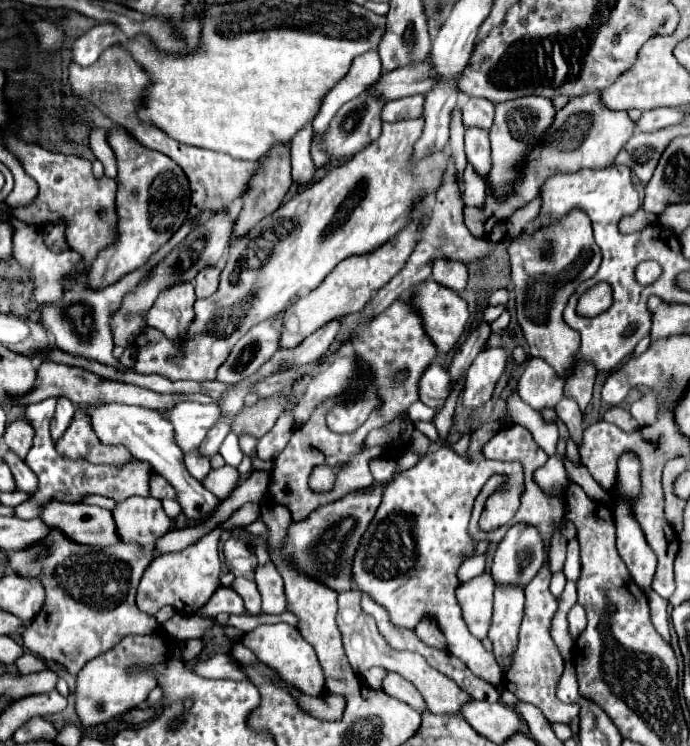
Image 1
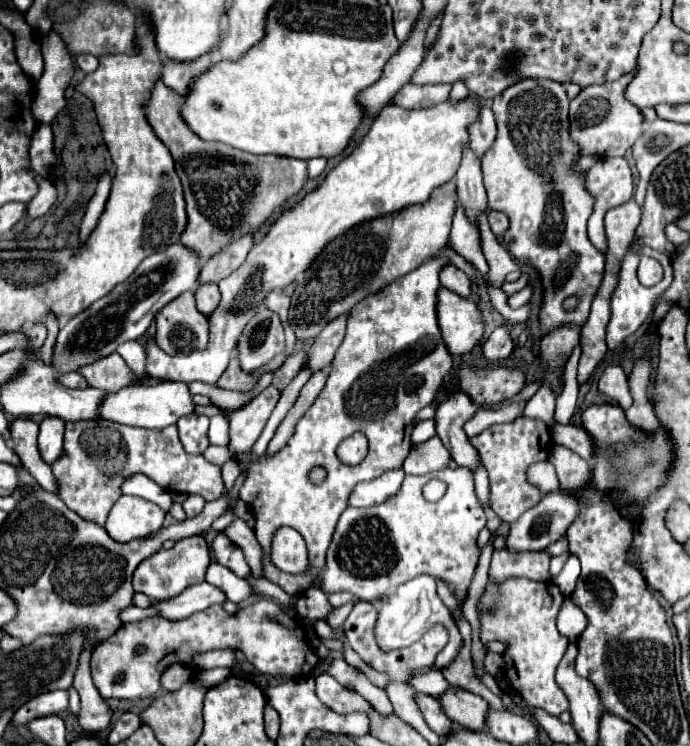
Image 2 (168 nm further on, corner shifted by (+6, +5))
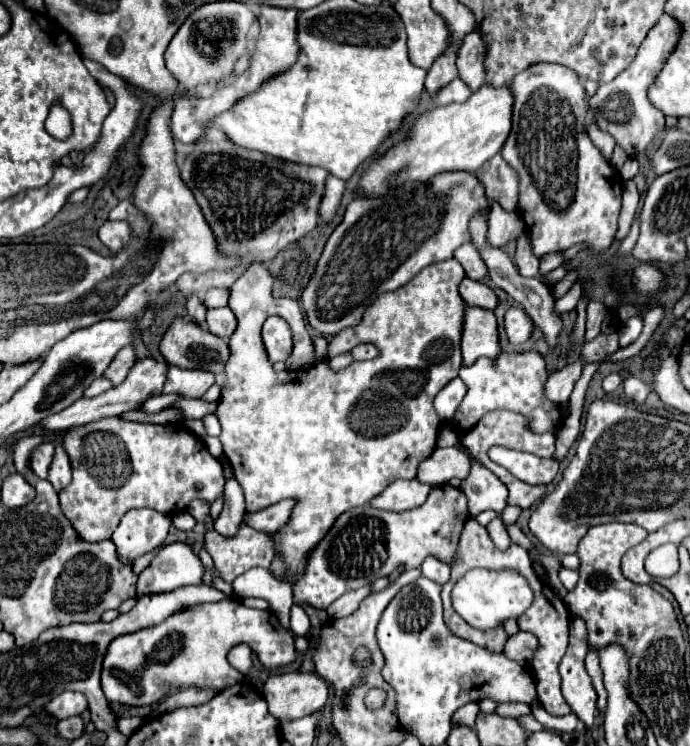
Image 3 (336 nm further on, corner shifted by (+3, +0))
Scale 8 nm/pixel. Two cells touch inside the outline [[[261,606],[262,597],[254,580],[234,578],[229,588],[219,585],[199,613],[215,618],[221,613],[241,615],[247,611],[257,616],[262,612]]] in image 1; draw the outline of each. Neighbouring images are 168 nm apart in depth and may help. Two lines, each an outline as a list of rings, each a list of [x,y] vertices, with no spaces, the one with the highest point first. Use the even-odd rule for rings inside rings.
[[[234,578],[233,582],[229,585],[229,588],[233,589],[233,591],[242,597],[246,611],[252,616],[257,616],[262,612],[262,597],[254,580]]]
[[[218,586],[207,604],[201,607],[200,612],[203,616],[211,616],[215,618],[221,613],[229,615],[241,615],[246,613],[245,603],[241,596],[233,589]]]

